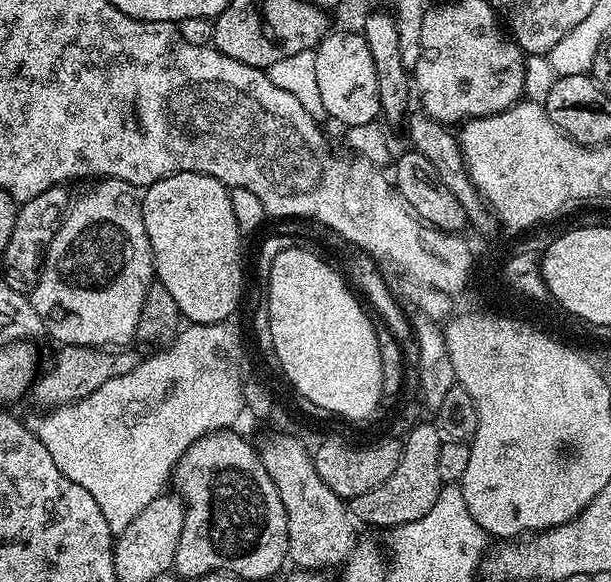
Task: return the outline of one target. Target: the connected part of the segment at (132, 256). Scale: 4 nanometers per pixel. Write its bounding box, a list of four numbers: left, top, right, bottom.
[29,179,156,349]

